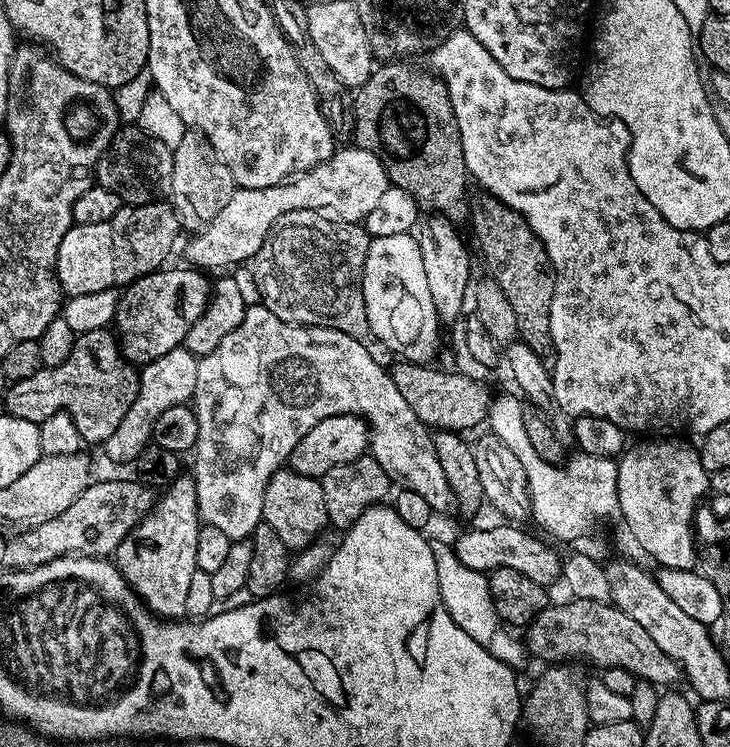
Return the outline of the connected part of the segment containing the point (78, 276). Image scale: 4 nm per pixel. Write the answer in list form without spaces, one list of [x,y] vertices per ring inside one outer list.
[[[157,198],[151,204],[122,206],[114,218],[94,226],[73,224],[58,246],[56,280],[65,297],[94,294],[94,290],[123,289],[138,278],[165,267],[168,255],[182,235],[171,203]]]

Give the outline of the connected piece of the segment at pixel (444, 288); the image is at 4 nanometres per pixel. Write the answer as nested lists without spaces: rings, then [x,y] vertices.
[[[435,214],[427,217],[428,221],[418,228],[418,239],[422,250],[422,263],[426,265],[426,283],[430,286],[430,296],[434,298],[434,310],[441,321],[456,322],[461,319],[460,311],[464,308],[464,295],[469,295],[473,283],[472,256],[460,237],[460,232],[453,221]]]

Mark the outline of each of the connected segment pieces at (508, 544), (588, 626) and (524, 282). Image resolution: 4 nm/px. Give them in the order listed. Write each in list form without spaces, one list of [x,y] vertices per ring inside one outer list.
[[[496,522],[493,528],[476,528],[473,532],[464,532],[457,540],[454,547],[458,554],[458,562],[462,566],[470,566],[470,570],[478,570],[485,574],[491,574],[499,568],[518,570],[518,574],[526,574],[534,582],[551,586],[562,576],[562,556],[559,556],[553,545],[547,539],[539,540],[528,532],[523,532],[523,527],[512,522]]]
[[[579,598],[569,599],[569,604],[549,603],[527,625],[526,647],[533,657],[544,662],[576,662],[589,660],[597,664],[597,669],[621,668],[630,670],[637,680],[645,680],[657,686],[676,686],[681,683],[682,673],[678,662],[666,654],[646,634],[646,629],[638,626],[630,614],[626,614],[611,602],[590,602]]]
[[[480,190],[477,193],[476,197],[468,200],[468,220],[480,243],[480,252],[492,271],[489,272],[491,279],[502,286],[502,294],[506,294],[514,309],[519,343],[530,346],[530,350],[534,350],[534,354],[538,354],[538,358],[542,358],[542,362],[551,370],[556,365],[556,351],[550,338],[550,302],[554,302],[556,275],[552,272],[550,258],[522,214],[489,192]]]

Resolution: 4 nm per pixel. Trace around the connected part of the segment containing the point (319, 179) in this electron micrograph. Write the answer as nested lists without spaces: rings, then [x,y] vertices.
[[[355,146],[337,147],[329,160],[322,161],[308,172],[297,172],[281,184],[265,188],[237,188],[218,216],[191,237],[193,240],[184,248],[188,255],[187,263],[200,270],[232,270],[243,260],[244,263],[251,261],[278,218],[294,210],[327,210],[341,222],[364,222],[389,186],[384,161],[370,154],[370,150]]]

